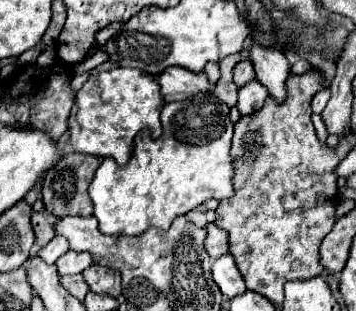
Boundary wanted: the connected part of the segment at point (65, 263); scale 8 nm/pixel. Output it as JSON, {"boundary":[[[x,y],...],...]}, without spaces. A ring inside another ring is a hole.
{"boundary":[[[69,251],[65,253],[59,261],[57,261],[57,267],[59,267],[59,275],[69,275],[69,273],[83,273],[87,267],[93,265],[93,255],[87,253],[87,251]]]}

